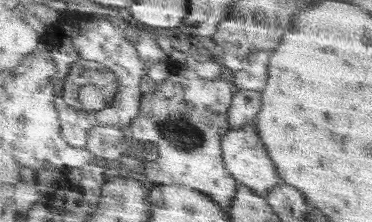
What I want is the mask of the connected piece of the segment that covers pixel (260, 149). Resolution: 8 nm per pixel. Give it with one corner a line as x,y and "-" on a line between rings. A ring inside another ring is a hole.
256,122
241,130
231,131
225,136
223,146
226,167
238,179
240,185
246,185
260,193
260,195
268,197
273,188
276,188
278,184
282,184
282,176
278,172
278,165
270,157
270,151
266,147
266,143
264,143
264,138
260,138

